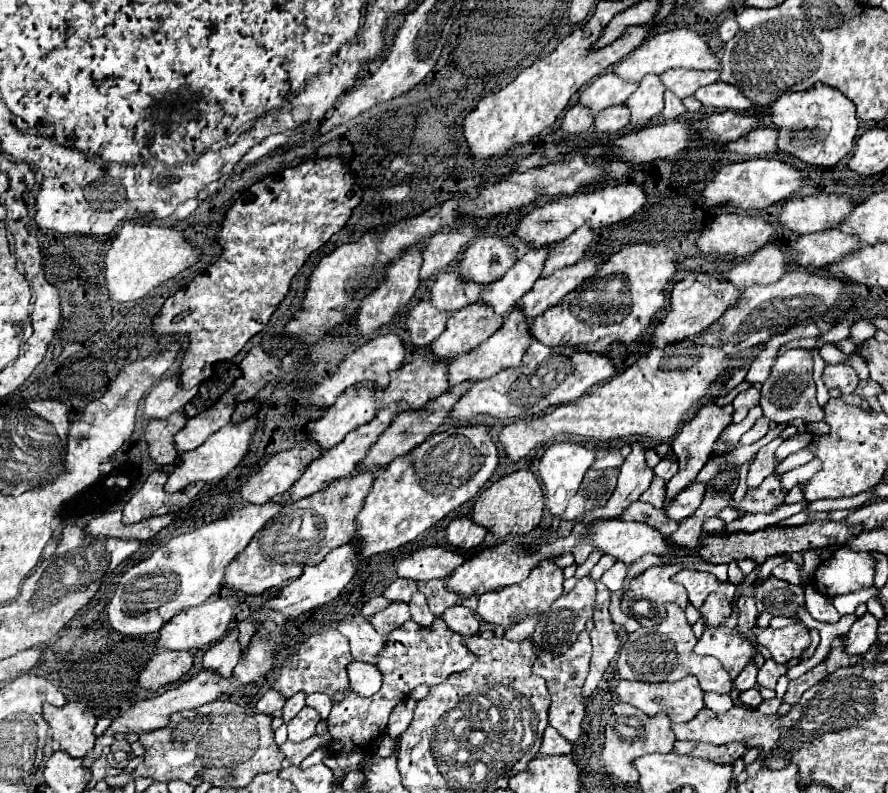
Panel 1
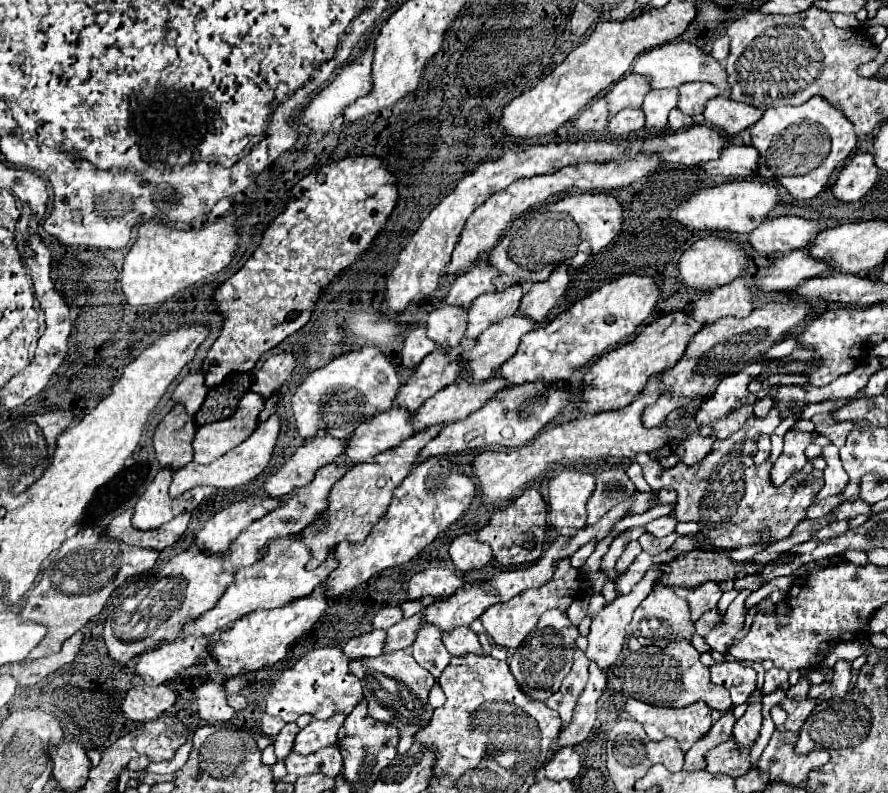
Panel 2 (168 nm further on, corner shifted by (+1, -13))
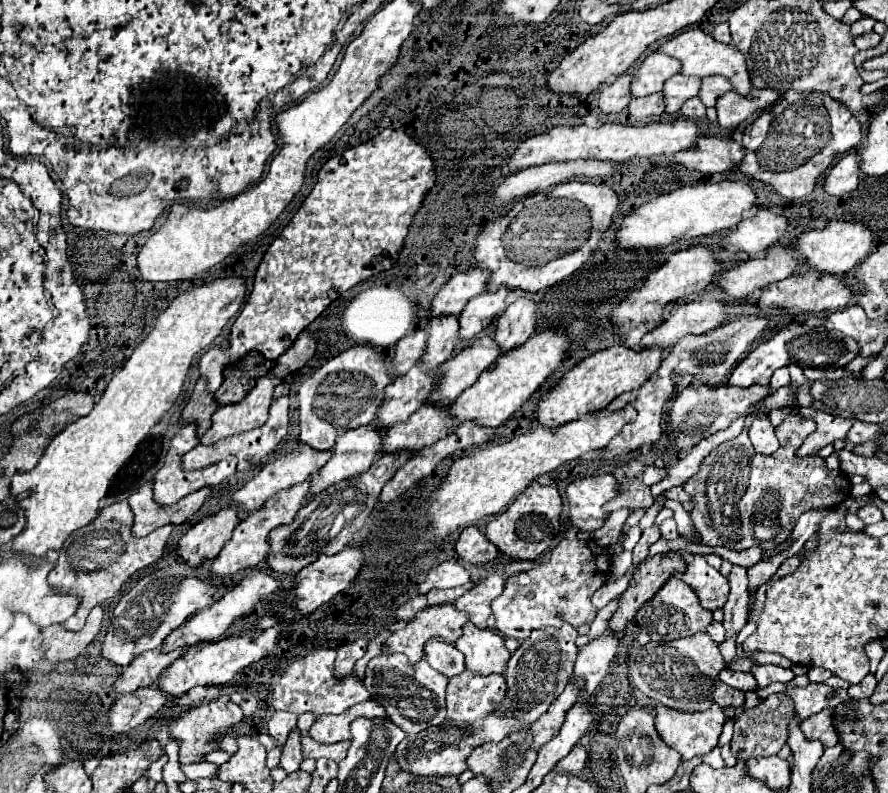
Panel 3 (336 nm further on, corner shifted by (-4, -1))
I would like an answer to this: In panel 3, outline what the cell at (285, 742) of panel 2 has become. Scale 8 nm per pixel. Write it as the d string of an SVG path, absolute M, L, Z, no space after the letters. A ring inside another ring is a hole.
M294 730L294 734L288 736L288 742L282 748L280 766L286 770L286 774L294 774L300 770L302 762L304 762L304 756L302 756L302 746L300 746L300 732Z

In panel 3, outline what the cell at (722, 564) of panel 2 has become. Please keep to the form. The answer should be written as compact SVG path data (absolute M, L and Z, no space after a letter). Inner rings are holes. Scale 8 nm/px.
M666 552L646 558L632 574L628 590L618 600L618 610L608 620L610 634L624 632L636 616L638 608L658 592L658 588L672 576L672 572L684 572L684 560L680 554Z

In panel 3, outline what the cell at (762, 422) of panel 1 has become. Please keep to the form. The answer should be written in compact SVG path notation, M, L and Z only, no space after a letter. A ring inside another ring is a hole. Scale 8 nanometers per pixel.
M756 418L748 428L748 436L758 454L772 454L778 450L778 438L768 418Z

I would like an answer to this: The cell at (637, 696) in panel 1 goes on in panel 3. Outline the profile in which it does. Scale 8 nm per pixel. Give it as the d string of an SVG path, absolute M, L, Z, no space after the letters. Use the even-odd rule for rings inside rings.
M658 706L654 710L656 710L656 728L660 732L660 738L664 738L668 746L678 750L682 754L682 760L704 756L718 746L718 740L726 722L724 710L720 710L718 706L712 706L712 710L708 712L696 712L696 714L680 714L678 710L668 710L664 706Z

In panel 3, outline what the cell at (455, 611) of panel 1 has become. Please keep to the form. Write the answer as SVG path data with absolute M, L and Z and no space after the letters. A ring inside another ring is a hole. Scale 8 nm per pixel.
M466 622L456 648L466 656L466 668L474 674L490 676L506 672L510 652L504 646L504 638L494 630L476 630L476 626Z

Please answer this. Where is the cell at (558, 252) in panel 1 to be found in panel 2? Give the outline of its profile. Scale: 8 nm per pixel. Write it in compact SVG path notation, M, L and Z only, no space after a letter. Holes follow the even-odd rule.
M567 264L555 266L547 280L529 286L527 294L521 300L519 312L527 314L529 318L545 318L547 312L563 298L569 282L571 282L569 266Z

